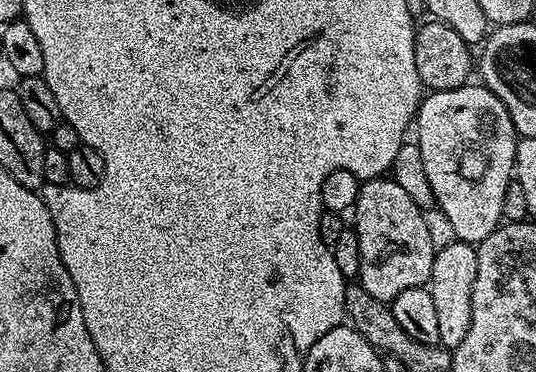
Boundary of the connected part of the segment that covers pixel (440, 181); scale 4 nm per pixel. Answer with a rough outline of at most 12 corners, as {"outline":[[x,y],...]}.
{"outline":[[469,82],[428,92],[414,141],[451,235],[505,219],[518,133]]}

